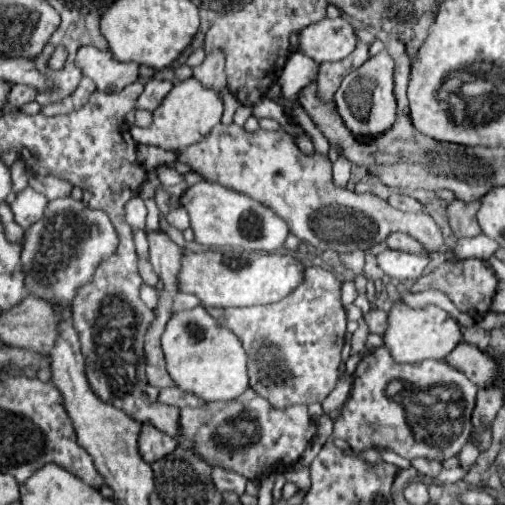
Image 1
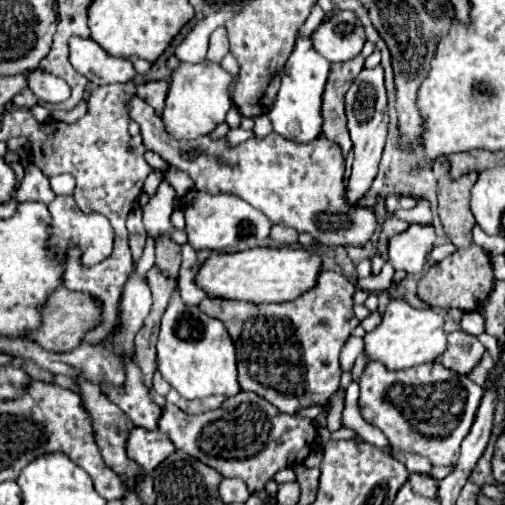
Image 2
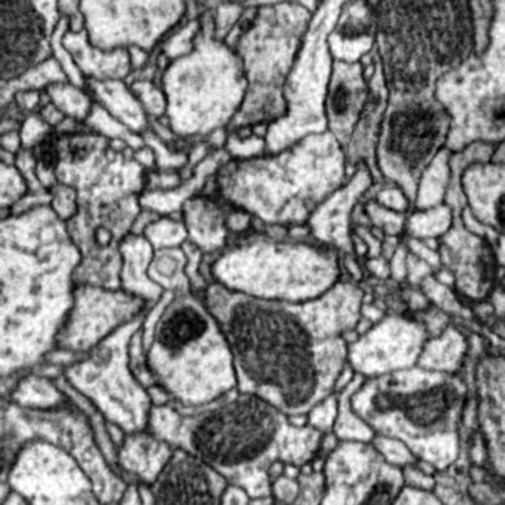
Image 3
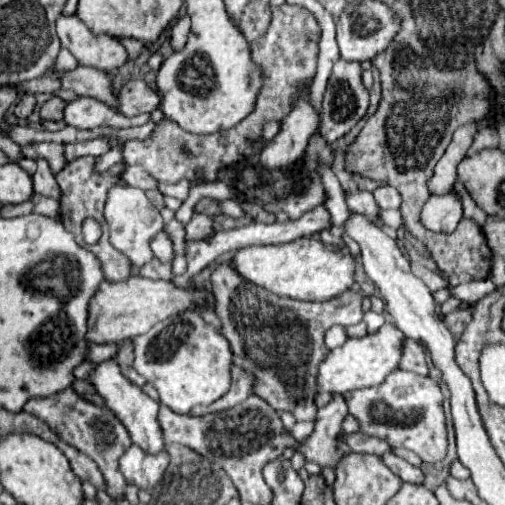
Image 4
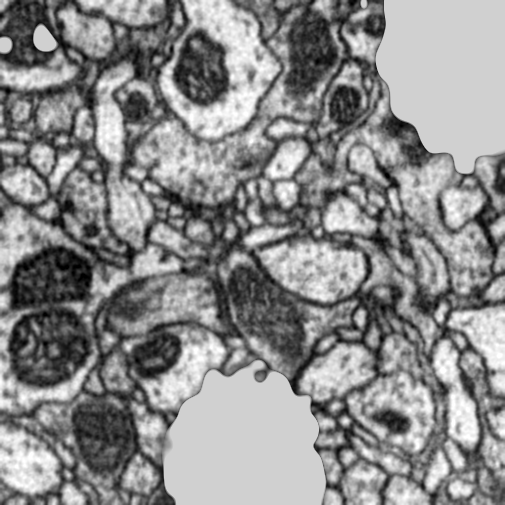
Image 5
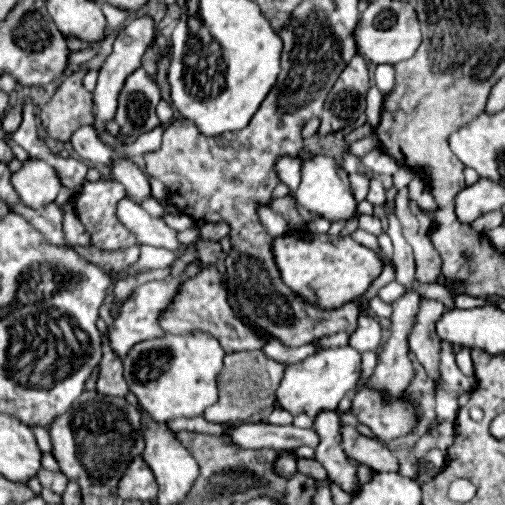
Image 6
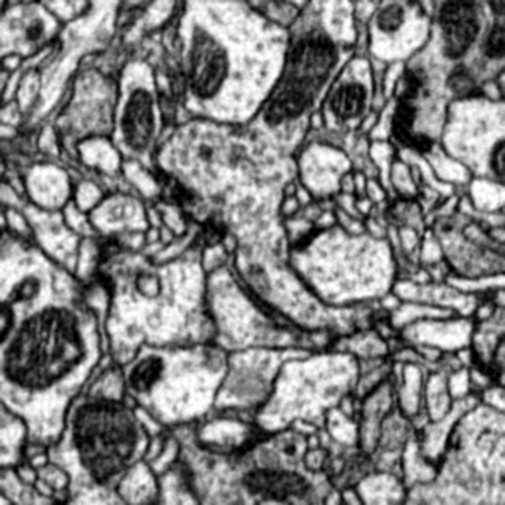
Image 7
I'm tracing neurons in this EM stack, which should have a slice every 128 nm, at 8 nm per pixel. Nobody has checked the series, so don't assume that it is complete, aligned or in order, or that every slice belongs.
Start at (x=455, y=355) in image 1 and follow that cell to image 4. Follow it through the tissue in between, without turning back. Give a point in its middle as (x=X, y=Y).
(x=414, y=354)

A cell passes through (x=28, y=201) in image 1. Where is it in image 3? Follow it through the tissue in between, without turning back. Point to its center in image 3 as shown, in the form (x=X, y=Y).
(x=6, y=284)

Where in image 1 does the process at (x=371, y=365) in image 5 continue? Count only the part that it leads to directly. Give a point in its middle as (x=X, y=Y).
(x=414, y=334)

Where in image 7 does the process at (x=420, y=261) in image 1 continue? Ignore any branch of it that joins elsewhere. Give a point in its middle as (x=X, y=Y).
(x=488, y=196)

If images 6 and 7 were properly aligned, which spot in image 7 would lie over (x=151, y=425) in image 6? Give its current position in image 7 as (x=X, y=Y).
(x=151, y=425)

